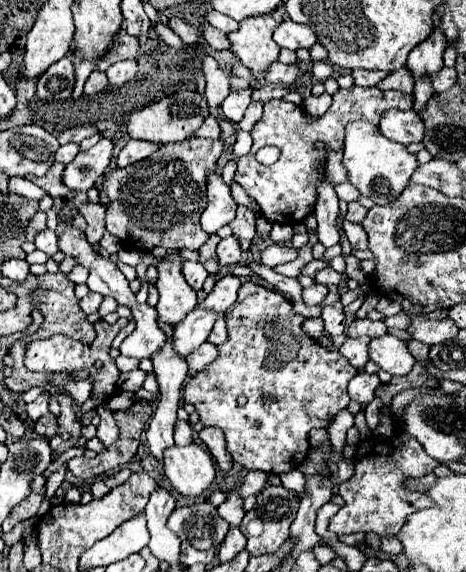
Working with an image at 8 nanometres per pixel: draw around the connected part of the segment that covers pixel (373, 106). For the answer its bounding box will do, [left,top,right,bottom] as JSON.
[235,87,413,225]

